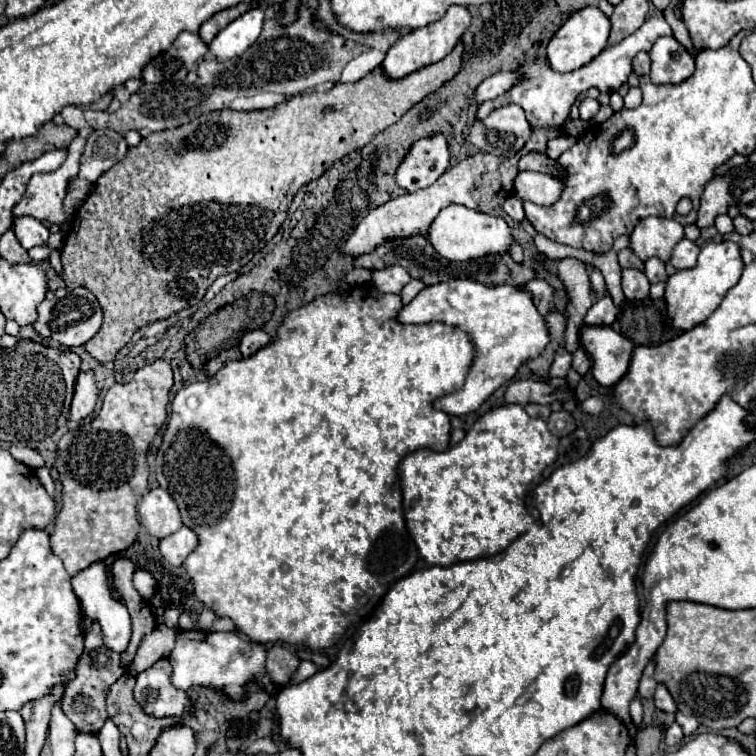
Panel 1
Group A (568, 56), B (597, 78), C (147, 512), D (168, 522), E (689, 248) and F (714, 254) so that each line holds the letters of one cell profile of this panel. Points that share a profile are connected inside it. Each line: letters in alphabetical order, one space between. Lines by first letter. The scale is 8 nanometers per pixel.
A
B
C D
E
F

